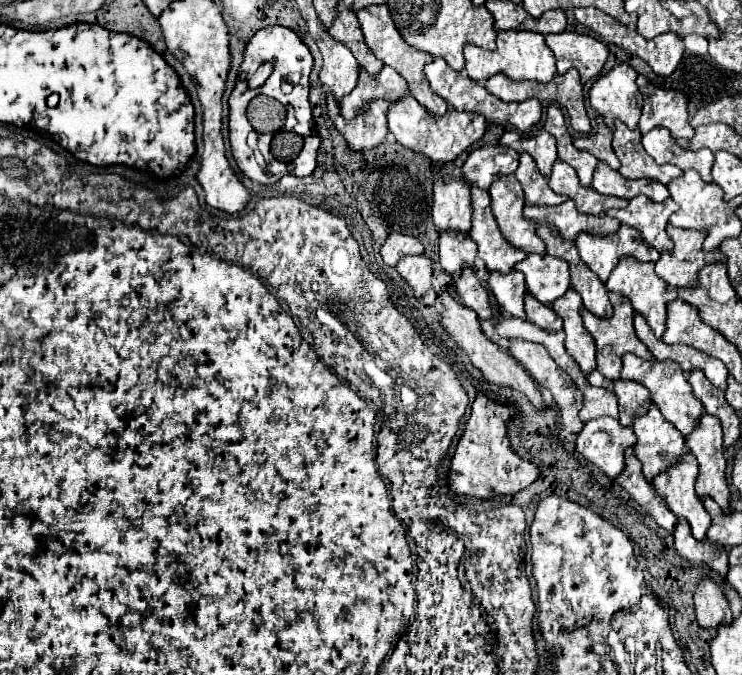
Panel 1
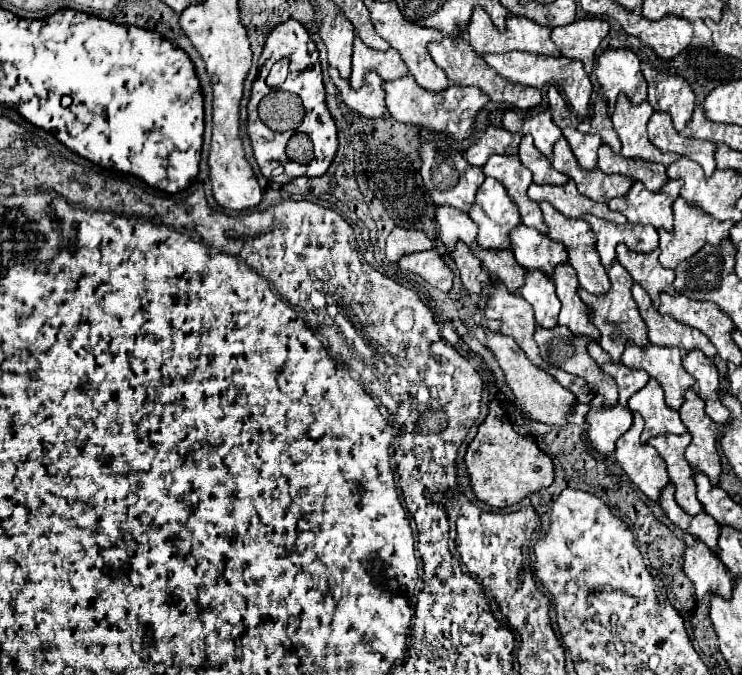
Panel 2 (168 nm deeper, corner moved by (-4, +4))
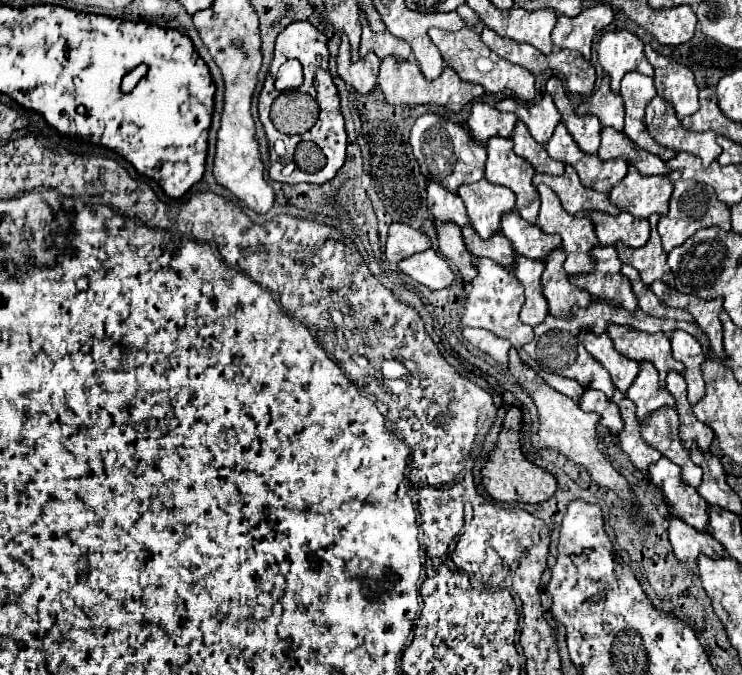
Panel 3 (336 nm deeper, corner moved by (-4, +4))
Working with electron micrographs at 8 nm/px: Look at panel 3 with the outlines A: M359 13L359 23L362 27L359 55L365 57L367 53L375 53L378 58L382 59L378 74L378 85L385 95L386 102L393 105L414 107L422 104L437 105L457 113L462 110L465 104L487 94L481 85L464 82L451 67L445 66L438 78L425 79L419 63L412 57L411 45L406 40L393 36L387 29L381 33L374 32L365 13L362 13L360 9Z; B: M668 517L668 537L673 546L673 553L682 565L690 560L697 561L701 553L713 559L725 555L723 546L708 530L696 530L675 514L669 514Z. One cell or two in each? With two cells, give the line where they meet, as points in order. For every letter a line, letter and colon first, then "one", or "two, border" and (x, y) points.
A: two, border (411, 57), (400, 60), (395, 56), (385, 56), (382, 59)
B: one

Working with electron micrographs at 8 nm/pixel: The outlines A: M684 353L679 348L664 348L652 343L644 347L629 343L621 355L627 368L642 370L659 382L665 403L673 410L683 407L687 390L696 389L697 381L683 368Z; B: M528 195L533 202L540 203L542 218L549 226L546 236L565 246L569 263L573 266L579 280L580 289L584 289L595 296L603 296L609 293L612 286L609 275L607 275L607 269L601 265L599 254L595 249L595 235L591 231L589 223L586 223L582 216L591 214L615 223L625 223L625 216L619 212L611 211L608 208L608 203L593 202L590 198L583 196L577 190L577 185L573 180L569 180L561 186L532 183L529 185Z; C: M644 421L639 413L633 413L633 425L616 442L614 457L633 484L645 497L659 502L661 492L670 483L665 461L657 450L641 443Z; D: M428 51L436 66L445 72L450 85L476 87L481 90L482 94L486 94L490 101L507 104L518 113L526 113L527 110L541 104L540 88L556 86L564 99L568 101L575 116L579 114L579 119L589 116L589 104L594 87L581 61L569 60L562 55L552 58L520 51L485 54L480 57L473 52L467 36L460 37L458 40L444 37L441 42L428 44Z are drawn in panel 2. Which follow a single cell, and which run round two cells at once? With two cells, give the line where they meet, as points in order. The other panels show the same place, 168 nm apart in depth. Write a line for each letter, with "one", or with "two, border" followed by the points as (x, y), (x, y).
A: one
B: two, border (539, 202), (547, 201), (566, 217), (581, 218)
C: one
D: two, border (482, 57), (502, 78), (512, 83), (529, 85), (538, 89)

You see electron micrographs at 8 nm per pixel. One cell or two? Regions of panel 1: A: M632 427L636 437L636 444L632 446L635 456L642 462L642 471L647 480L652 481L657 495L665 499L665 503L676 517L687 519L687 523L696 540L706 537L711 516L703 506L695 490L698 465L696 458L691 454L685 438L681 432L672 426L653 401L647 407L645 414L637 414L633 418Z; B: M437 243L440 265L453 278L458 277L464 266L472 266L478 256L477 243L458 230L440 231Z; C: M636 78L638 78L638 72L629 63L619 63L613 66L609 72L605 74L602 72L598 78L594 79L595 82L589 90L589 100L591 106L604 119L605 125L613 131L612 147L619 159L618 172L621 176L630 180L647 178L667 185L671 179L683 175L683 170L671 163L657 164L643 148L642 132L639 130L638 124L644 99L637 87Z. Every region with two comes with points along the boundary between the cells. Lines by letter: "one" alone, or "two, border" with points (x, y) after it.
A: two, border (689, 451), (682, 454), (652, 480)
B: one
C: two, border (637, 128), (630, 129), (617, 118), (613, 122), (612, 130)

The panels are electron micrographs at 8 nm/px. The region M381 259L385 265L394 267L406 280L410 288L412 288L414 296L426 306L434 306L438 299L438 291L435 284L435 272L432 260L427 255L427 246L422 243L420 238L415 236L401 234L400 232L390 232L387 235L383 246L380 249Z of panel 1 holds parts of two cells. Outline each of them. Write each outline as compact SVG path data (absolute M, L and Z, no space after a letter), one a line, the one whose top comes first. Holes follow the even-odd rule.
M390 232L380 249L381 259L390 267L395 267L404 256L424 254L427 254L427 246L420 238L400 232Z
M427 254L404 256L394 267L412 288L414 296L426 306L434 306L438 299L433 269Z

